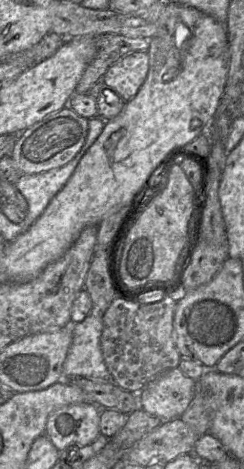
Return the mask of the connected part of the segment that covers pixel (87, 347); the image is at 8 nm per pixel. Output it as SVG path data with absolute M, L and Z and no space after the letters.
M93 306L90 314L82 322L72 323L73 339L63 364L63 379L85 377L95 382L112 382L101 349L103 317L104 312Z

